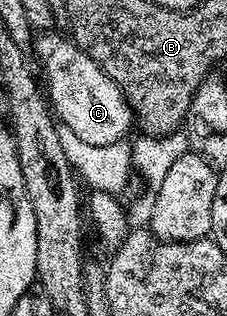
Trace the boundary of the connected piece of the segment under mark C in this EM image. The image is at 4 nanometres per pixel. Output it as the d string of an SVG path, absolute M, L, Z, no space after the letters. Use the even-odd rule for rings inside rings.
M43 32L33 42L33 54L39 57L43 65L45 93L56 119L73 128L74 135L86 144L105 145L126 139L127 129L133 126L131 105L127 97L119 85L76 42L70 37L62 38L59 34L62 33Z

